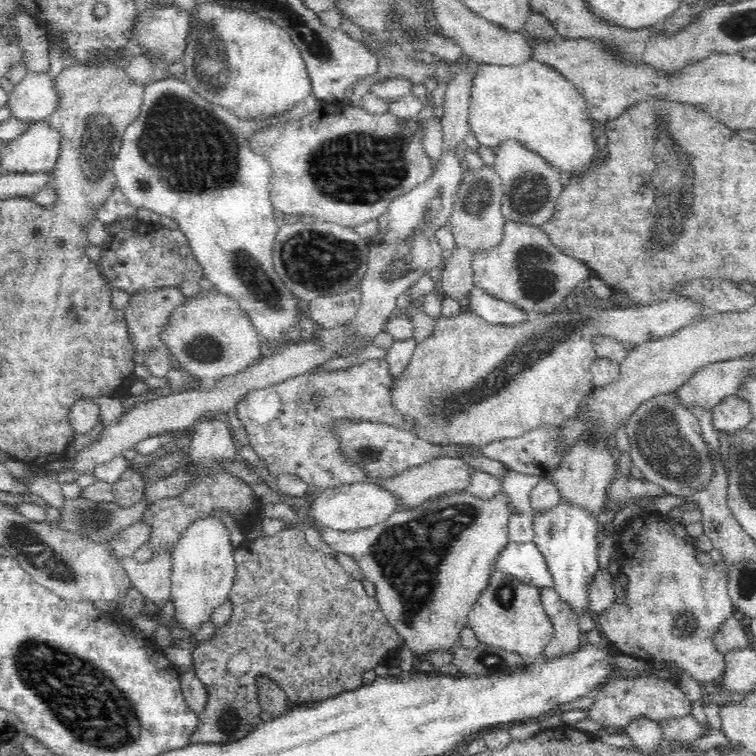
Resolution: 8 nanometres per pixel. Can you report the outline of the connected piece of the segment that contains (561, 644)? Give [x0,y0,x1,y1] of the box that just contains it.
[539,587,580,658]

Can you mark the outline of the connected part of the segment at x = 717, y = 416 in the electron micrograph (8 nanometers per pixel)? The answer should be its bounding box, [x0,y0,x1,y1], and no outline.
[712,396,751,434]

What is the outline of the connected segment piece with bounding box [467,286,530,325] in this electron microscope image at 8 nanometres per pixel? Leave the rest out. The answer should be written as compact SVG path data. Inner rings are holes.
M476 286L469 292L468 298L470 303L467 310L481 316L490 324L518 324L527 321L530 316L530 313L520 310L513 304L498 300Z

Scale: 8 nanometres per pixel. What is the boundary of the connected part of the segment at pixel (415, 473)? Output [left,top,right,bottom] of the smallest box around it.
[373,457,475,510]

